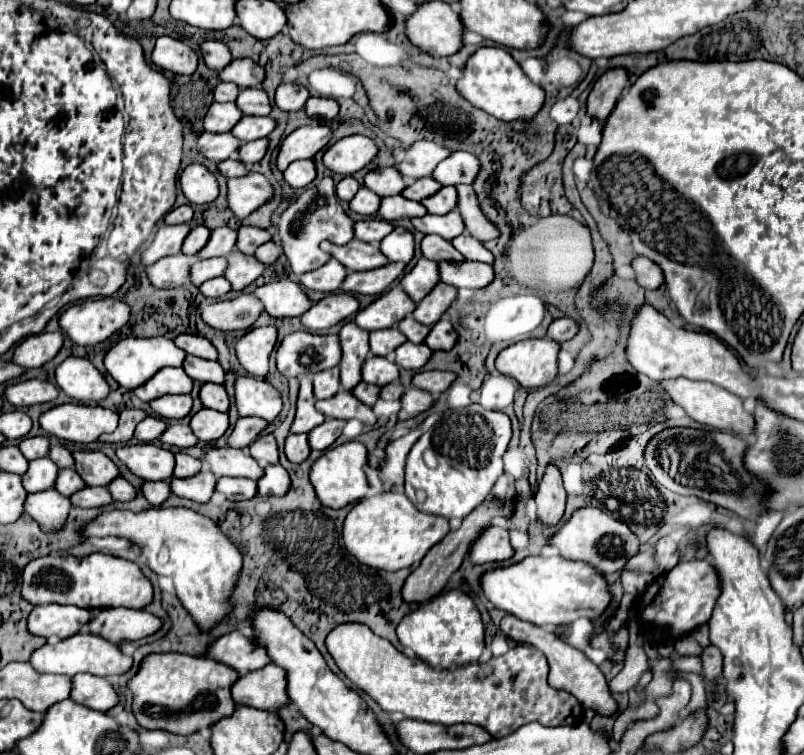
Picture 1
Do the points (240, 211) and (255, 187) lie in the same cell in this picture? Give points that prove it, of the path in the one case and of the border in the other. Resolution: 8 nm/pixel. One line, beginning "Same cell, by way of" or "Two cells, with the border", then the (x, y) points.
Same cell, by way of (253, 201)

